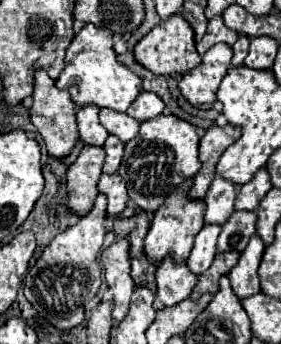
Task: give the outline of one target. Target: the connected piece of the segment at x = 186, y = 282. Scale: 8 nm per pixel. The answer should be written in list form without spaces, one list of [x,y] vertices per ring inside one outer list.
[[[166,256],[156,272],[158,290],[156,296],[162,300],[164,306],[174,306],[186,300],[196,286],[198,276],[186,268],[184,262],[174,262],[172,256]]]

